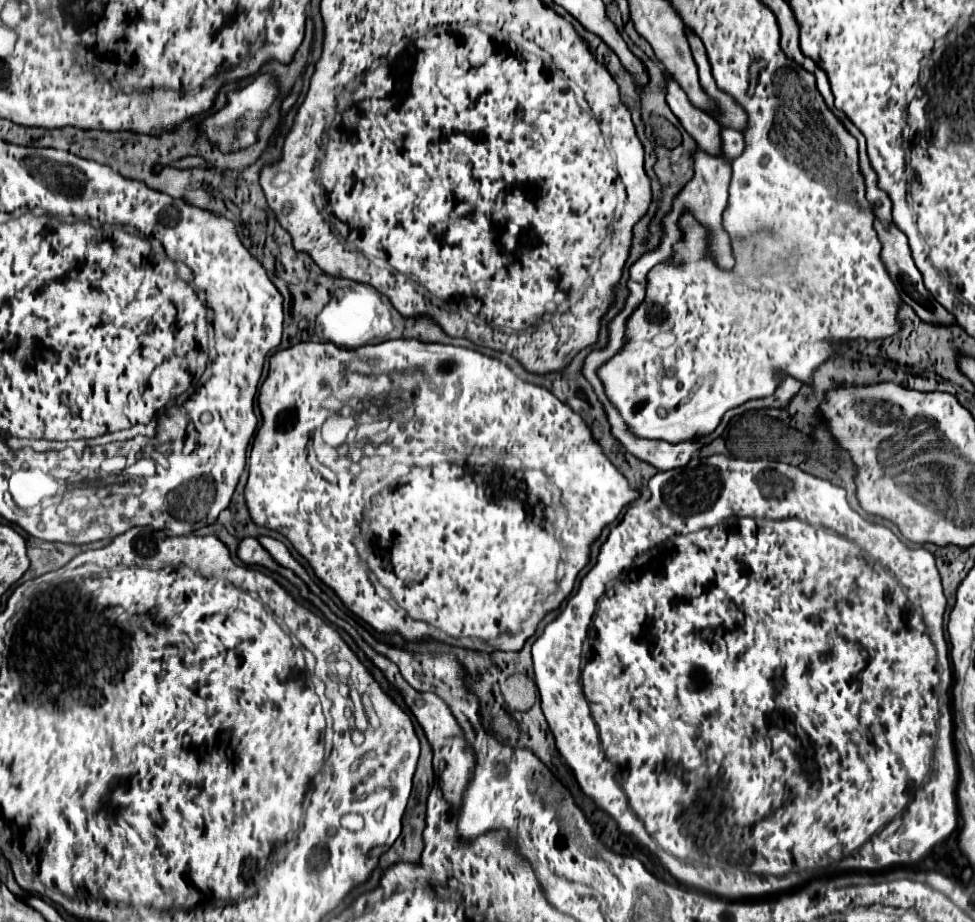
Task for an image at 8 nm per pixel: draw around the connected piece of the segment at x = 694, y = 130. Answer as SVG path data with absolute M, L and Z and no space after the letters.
M666 72L664 80L666 80L666 102L674 110L680 124L698 142L702 150L716 150L716 142L720 142L720 124L708 112L692 106L688 94L680 90L682 86L676 80L672 80Z

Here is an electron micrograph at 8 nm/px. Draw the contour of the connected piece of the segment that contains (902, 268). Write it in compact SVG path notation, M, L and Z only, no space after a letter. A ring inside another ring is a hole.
M850 124L850 128L846 128L854 138L858 138L858 150L860 150L860 162L862 162L862 172L866 176L866 190L868 190L868 200L876 206L876 232L878 232L878 238L882 242L882 258L884 258L884 264L888 266L888 272L892 274L892 280L896 280L896 288L900 290L904 302L920 316L922 322L928 322L928 324L934 324L934 326L954 326L956 324L956 318L940 304L936 302L936 298L926 290L924 282L922 282L922 274L918 272L914 260L912 260L912 252L910 252L910 246L908 246L908 238L906 234L894 224L892 220L892 200L888 198L888 194L878 188L878 174L874 172L870 160L868 160L868 152L866 152L866 138L860 130L856 130L854 124Z

